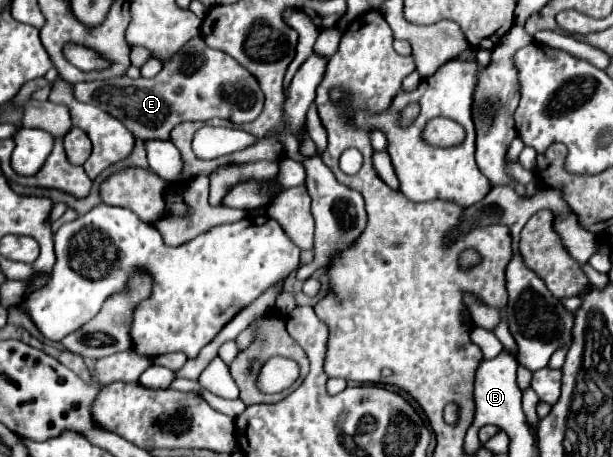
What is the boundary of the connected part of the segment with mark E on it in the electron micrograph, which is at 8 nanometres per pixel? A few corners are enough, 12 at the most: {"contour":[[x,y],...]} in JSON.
{"contour":[[201,37],[153,79],[77,83],[139,139],[183,121],[249,123],[255,77]]}

